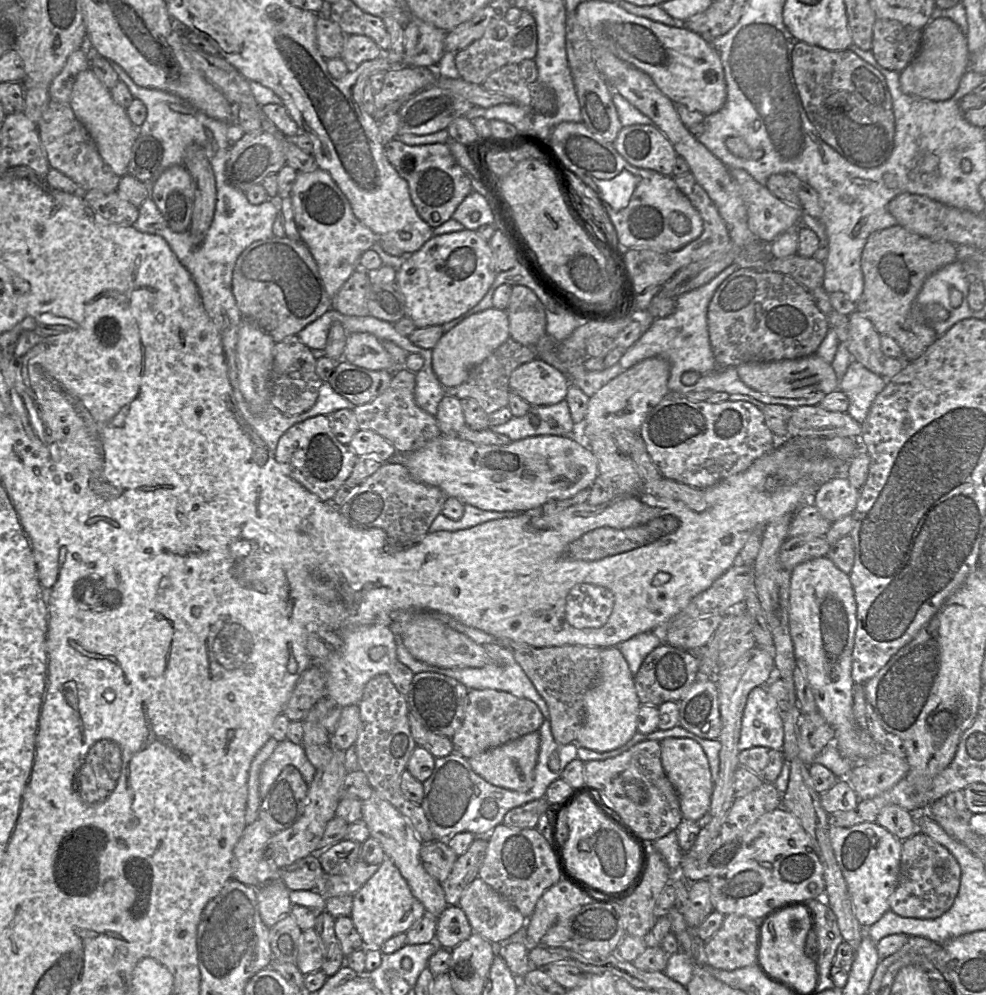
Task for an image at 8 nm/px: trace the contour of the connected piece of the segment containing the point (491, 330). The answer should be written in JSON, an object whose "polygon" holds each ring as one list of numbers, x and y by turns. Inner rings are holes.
{"polygon":[[491,307,476,313,445,332,432,349,432,366,444,388,462,384,471,369,490,356,510,338,509,321,506,311]]}

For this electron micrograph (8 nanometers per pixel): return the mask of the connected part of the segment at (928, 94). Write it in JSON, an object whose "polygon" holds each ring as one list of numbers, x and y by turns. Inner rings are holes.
{"polygon":[[949,18,931,19,924,27,921,47,913,61,900,72,901,90,911,96,932,101,951,98,963,75,970,68,967,37]]}

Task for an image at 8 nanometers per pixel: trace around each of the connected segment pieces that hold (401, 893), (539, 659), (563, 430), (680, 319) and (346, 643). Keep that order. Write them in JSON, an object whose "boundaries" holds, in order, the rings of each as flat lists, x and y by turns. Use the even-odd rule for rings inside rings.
{"boundaries":[[[385,858,374,875,353,894,350,918,362,938,363,948,380,948,391,937,406,933,425,914,425,907,414,897,399,869]],[[496,638,496,643,513,655,545,700,555,741,562,745,575,743,584,722,584,696,598,677,602,649,579,645,536,648,508,638]],[[563,400,553,405,531,406,524,416,512,417,507,423,490,428,512,441,540,435,572,438,574,423,568,404]],[[736,262,726,267,708,283,686,292,676,298,676,307,672,314,665,318,656,318,651,326,640,338,629,347,619,360,620,366,627,370,640,361,651,358,661,357,669,362,670,376,668,379,668,393,673,392,686,395,689,392,710,390,713,392,726,392,731,394,743,394,768,405,778,404,789,407,790,409,800,406,813,406,821,402,823,395,817,395,809,399,782,399,779,401,772,396,761,393,748,387,739,377,736,367,727,367,717,370,713,351,711,348,707,324,708,305,720,284,733,272,740,267],[686,371,695,371,700,374,698,380,692,385,685,385,681,381,681,376]],[[381,624,358,626,340,632,343,646,332,652,326,659,313,661,326,672,326,695,334,699,342,708,358,705,362,699,363,690,367,682,380,674,389,674,397,659,396,642,389,627],[382,646,386,654,378,661,371,660,369,652,373,647]]]}

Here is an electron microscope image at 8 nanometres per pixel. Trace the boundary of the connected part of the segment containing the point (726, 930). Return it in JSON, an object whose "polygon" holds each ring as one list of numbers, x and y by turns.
{"polygon":[[725,915,719,930,704,943,707,964,725,971,751,966,756,939,755,922,745,916]]}

